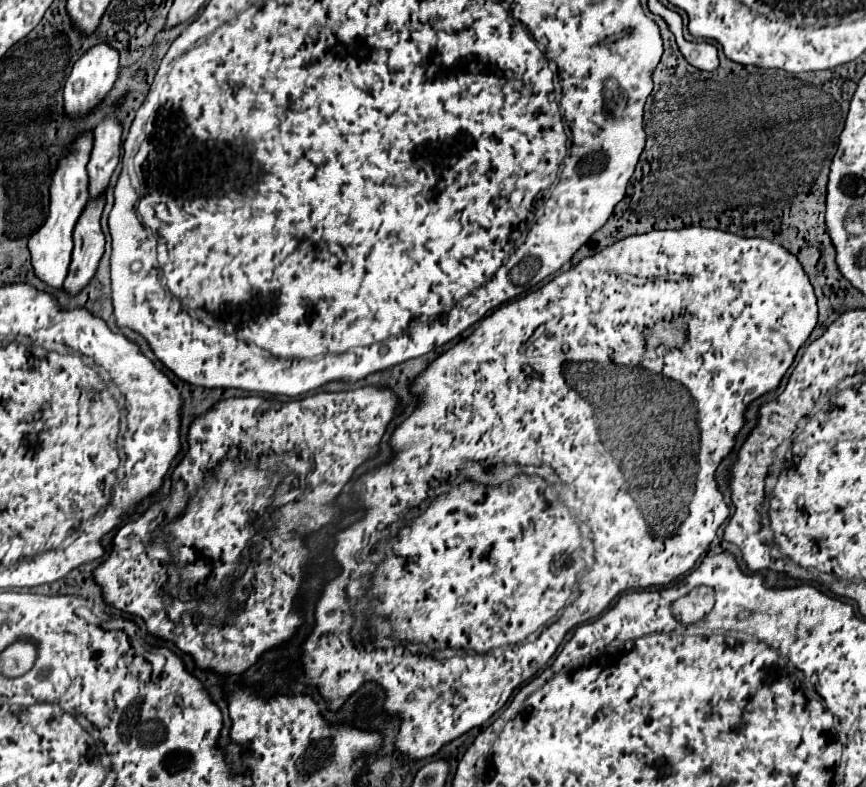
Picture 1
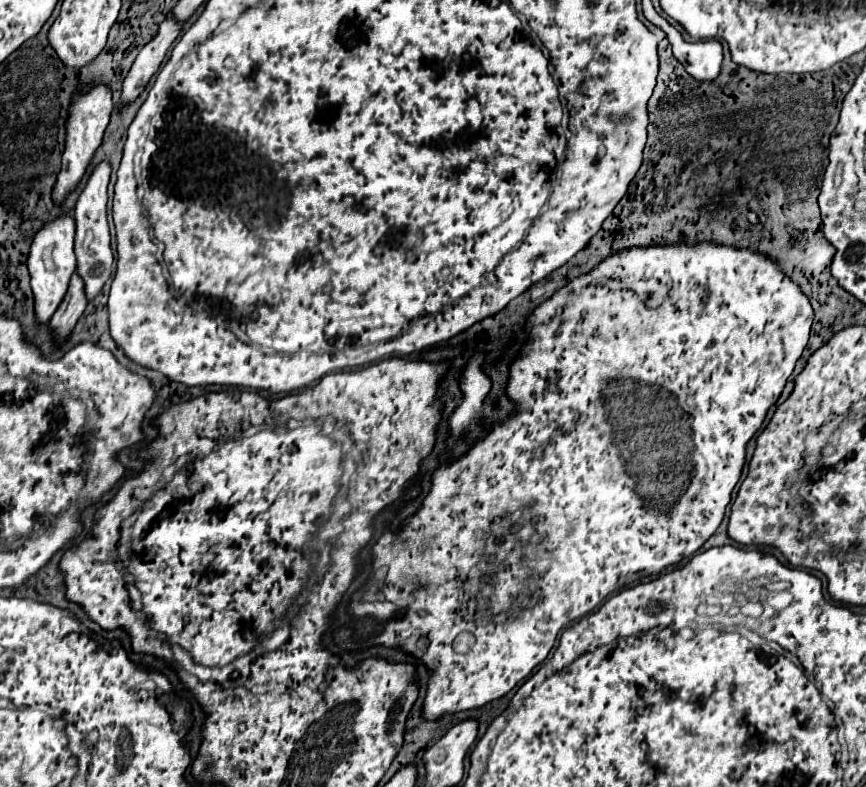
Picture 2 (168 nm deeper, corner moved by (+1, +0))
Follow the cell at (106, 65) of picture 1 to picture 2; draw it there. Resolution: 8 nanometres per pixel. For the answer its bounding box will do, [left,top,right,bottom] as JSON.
[52,86,114,206]

